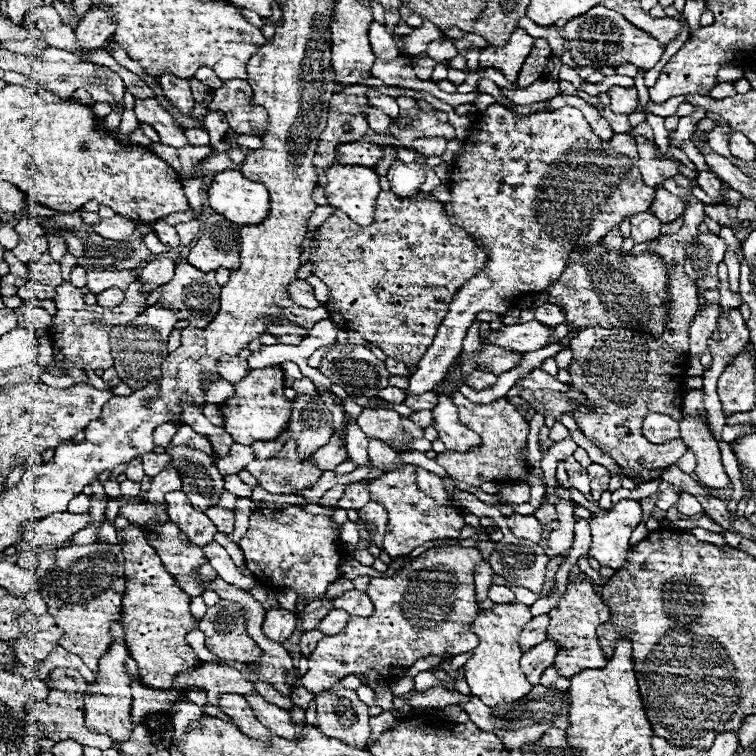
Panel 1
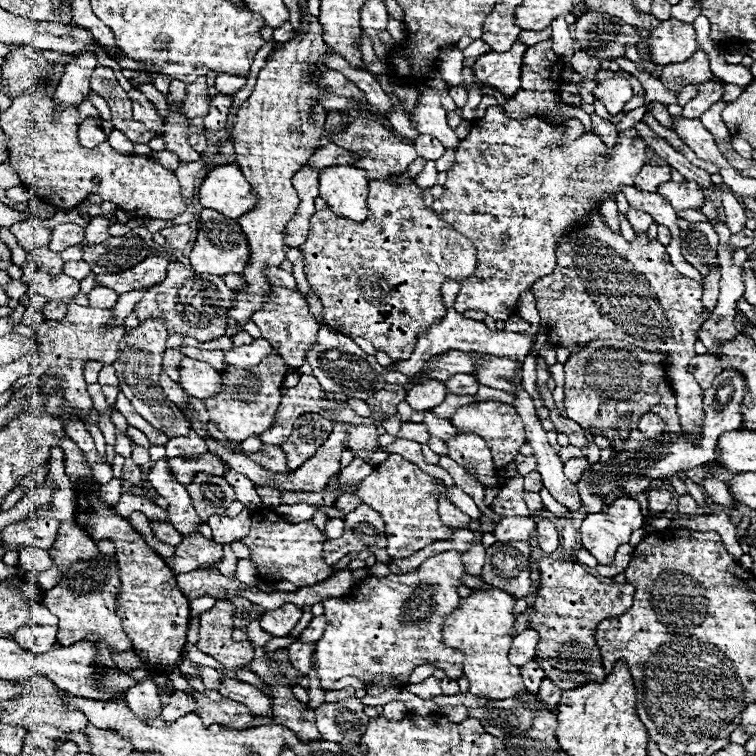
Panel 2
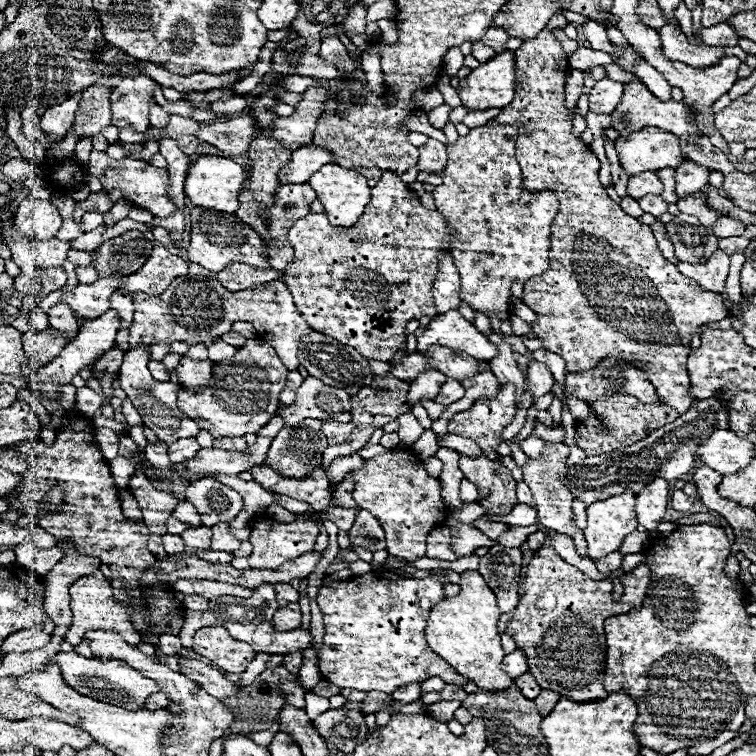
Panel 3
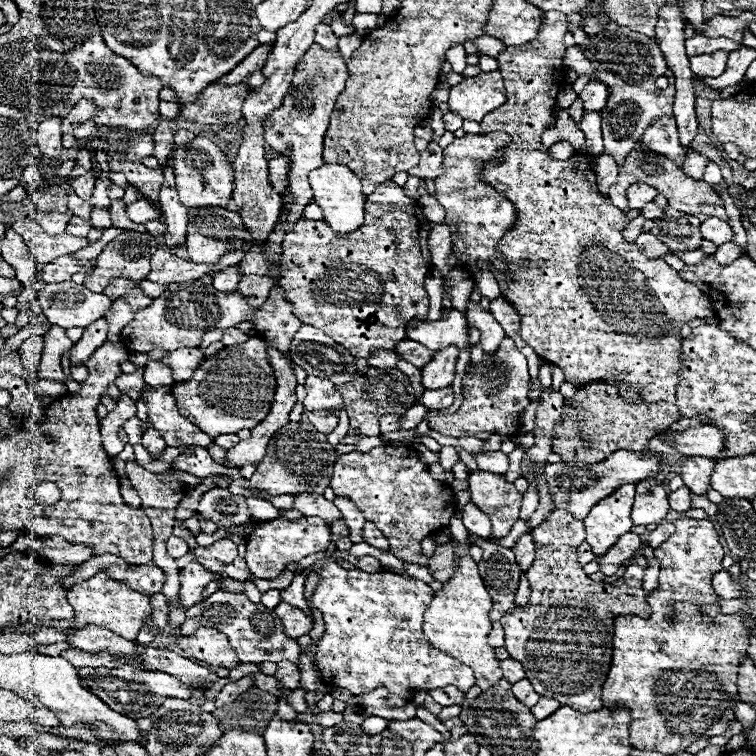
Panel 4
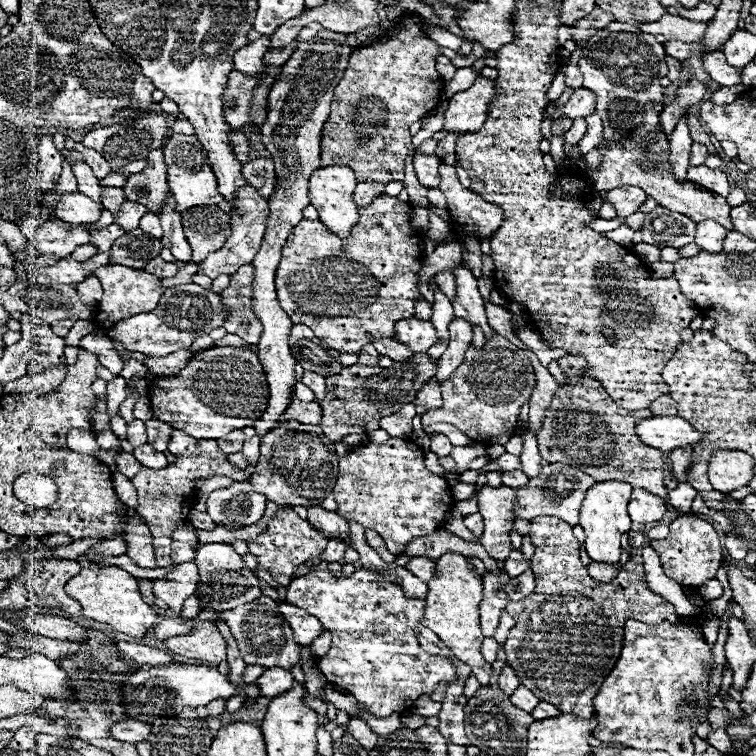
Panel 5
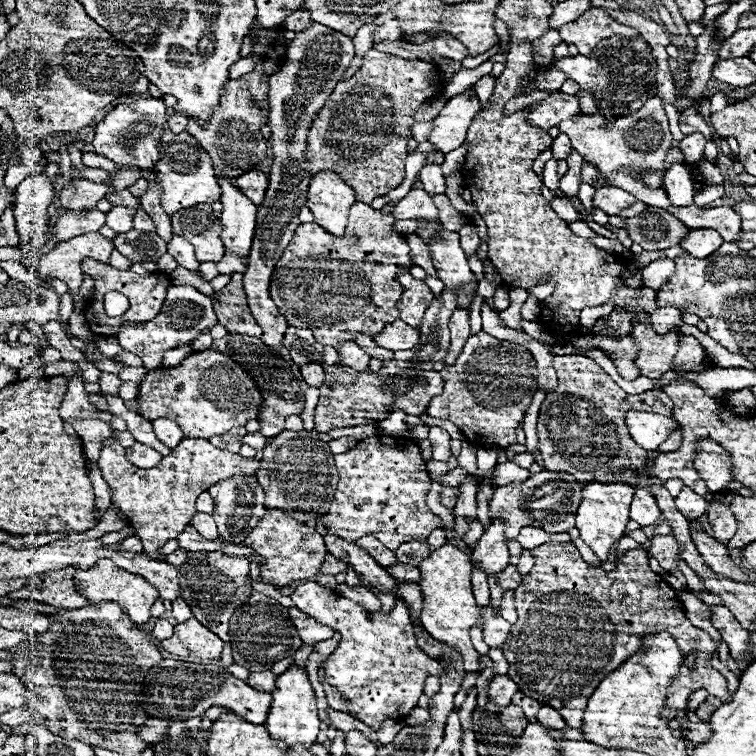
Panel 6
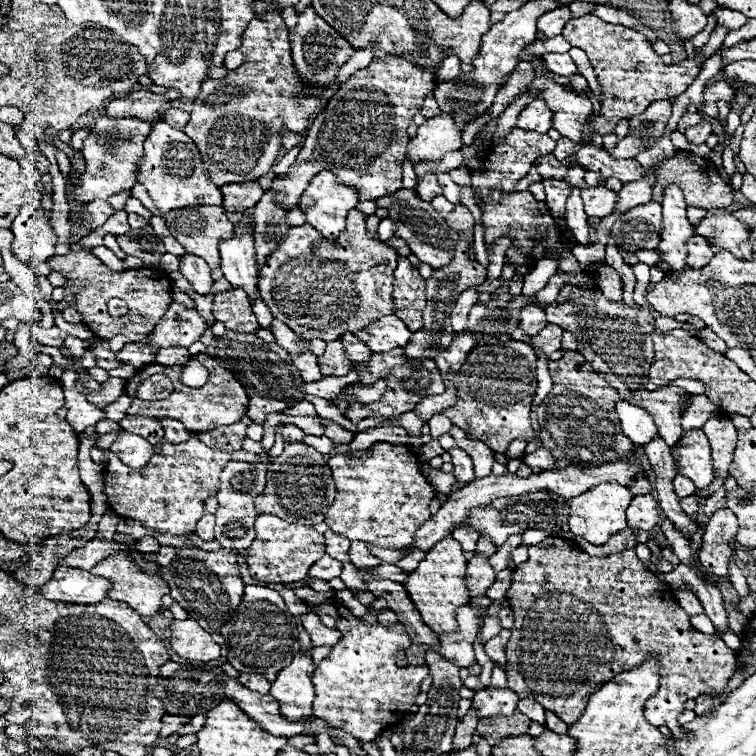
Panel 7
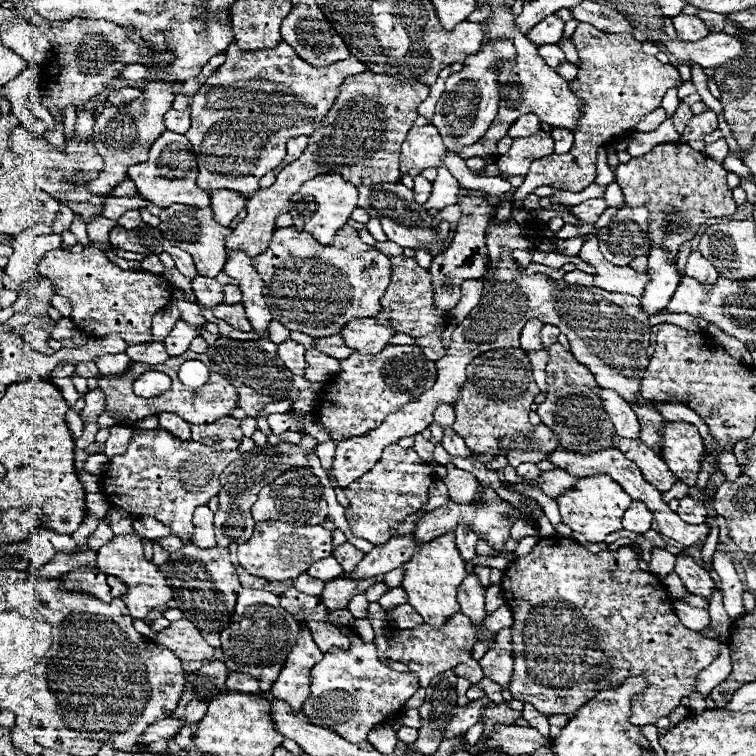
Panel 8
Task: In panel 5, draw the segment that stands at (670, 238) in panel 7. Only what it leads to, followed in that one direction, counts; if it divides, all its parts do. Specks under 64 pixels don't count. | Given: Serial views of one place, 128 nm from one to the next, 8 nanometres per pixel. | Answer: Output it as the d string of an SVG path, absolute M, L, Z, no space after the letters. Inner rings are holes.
M682 118L676 126L676 130L670 136L670 162L672 162L672 174L678 182L688 182L686 172L688 172L688 156L690 156L690 130L686 126L686 120Z

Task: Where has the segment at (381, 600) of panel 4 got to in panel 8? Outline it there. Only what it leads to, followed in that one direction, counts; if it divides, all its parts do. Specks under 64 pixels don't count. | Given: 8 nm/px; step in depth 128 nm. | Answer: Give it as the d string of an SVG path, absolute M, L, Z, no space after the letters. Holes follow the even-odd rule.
M342 628L350 634L350 650L332 648L324 654L322 662L312 668L312 686L310 696L306 698L302 712L314 726L324 726L334 730L348 742L366 740L368 730L376 724L396 718L394 712L402 710L406 700L420 688L416 674L400 674L386 668L376 656L376 644L362 642L352 628Z

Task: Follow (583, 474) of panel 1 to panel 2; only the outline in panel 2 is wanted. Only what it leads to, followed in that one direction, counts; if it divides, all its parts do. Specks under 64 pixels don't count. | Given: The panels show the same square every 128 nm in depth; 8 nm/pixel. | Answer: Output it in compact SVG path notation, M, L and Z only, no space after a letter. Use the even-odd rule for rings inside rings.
M582 456L582 458L570 458L570 460L564 464L564 474L566 474L566 478L568 478L570 482L576 484L586 466L588 466L588 460L586 460L584 456Z

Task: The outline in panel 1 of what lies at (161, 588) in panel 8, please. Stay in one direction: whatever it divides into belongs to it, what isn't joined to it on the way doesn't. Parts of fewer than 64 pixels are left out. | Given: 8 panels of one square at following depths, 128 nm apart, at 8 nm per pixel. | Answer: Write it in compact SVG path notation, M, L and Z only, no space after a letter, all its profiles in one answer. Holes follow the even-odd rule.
M98 542L58 550L56 566L40 586L40 594L48 604L48 612L64 630L60 646L78 654L92 672L98 670L98 658L102 658L108 652L108 646L112 646L110 626L120 618L120 600L124 588L126 580L122 548L118 544L110 546Z

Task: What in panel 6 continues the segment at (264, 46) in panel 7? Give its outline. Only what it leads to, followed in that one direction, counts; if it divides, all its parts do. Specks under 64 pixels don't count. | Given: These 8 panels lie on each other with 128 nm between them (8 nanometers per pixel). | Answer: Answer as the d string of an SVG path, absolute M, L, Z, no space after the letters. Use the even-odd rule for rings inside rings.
M396 19L389 20L381 24L374 33L374 42L380 42L386 39L399 40L401 30L399 22ZM254 20L248 30L248 36L254 44L252 54L258 56L254 70L240 76L238 80L228 80L224 84L218 110L216 114L212 114L208 124L200 124L196 120L190 120L188 124L186 132L192 134L200 142L200 146L210 154L216 168L216 178L244 176L266 160L266 138L260 138L260 128L268 124L268 78L280 72L280 66L286 58L284 32L284 26L280 26L280 30L260 30L260 24Z

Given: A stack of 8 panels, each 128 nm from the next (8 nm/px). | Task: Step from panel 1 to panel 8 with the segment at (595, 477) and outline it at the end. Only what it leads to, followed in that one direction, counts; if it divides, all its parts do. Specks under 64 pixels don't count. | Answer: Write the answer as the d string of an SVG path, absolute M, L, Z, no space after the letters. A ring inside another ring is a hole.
M554 534L542 538L528 556L510 562L500 586L506 604L514 614L514 674L510 694L514 700L536 706L536 710L546 716L566 714L568 718L574 718L576 710L580 710L580 706L592 700L600 690L610 690L632 676L642 676L648 680L648 688L644 694L632 698L630 722L636 726L656 724L660 716L668 716L672 708L680 706L684 696L696 692L696 676L720 654L718 640L704 638L680 624L664 584L654 574L638 568L638 558L628 546L614 552L602 550L594 554L572 538Z

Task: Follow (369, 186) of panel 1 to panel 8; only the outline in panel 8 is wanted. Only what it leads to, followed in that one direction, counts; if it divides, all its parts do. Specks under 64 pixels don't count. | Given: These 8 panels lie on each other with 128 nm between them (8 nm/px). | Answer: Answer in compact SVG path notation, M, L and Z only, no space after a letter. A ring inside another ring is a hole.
M320 174L304 182L302 188L290 198L288 214L292 216L294 226L298 230L312 234L320 244L330 244L336 232L350 220L352 210L356 208L356 202L358 202L356 186L344 182L340 174Z

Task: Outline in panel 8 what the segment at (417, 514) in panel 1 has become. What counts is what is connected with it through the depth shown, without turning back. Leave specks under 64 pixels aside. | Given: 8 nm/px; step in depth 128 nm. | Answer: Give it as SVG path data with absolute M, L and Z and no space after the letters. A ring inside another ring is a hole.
M392 444L384 448L382 458L376 466L344 488L348 496L349 506L346 518L354 536L372 542L374 546L386 544L388 538L394 536L392 528L418 512L422 504L428 500L428 486L432 482L432 468L422 462L422 458L412 448L402 448Z

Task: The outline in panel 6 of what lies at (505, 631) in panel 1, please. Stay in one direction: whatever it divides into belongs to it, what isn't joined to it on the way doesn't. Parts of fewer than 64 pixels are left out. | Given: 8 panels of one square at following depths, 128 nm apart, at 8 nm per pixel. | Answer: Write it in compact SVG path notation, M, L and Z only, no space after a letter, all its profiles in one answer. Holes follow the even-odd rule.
M444 544L438 550L434 550L426 560L422 560L418 570L420 570L418 582L422 588L422 612L420 612L422 626L438 642L452 644L456 650L462 652L466 672L480 672L478 652L472 648L470 642L470 628L480 618L470 586L470 576L472 576L470 556L460 552L452 544Z

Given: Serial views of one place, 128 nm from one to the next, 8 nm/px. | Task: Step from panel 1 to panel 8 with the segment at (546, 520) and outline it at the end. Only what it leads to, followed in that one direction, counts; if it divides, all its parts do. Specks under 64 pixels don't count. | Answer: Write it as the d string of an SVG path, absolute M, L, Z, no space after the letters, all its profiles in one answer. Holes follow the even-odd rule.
M492 584L488 590L486 590L486 612L492 614L496 608L504 606L504 598L502 598L502 592L500 592L500 584Z

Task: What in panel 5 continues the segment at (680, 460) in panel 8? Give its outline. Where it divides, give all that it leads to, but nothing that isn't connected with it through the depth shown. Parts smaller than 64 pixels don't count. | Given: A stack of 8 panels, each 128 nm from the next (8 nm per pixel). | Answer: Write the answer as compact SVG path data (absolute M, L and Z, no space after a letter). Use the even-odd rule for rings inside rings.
M716 450L708 460L708 478L714 490L730 494L740 486L746 486L754 476L752 456L736 450Z

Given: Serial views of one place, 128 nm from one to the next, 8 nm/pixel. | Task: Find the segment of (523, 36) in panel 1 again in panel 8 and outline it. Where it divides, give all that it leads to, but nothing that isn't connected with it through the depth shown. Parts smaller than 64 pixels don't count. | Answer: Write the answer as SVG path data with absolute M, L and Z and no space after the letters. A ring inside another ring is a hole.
M412 126L400 154L400 176L418 176L426 168L438 168L446 154L436 126Z

